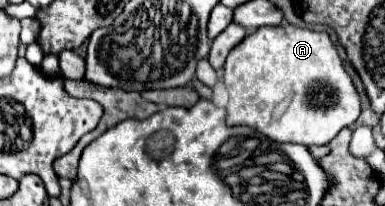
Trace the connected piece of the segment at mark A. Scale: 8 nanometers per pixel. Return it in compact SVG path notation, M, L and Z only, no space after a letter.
M275 26L259 28L239 42L227 56L225 62L225 88L229 92L227 104L227 124L229 126L249 126L273 142L293 142L303 146L329 144L337 132L351 126L359 112L359 94L343 68L343 62L327 32L315 32L297 26Z

